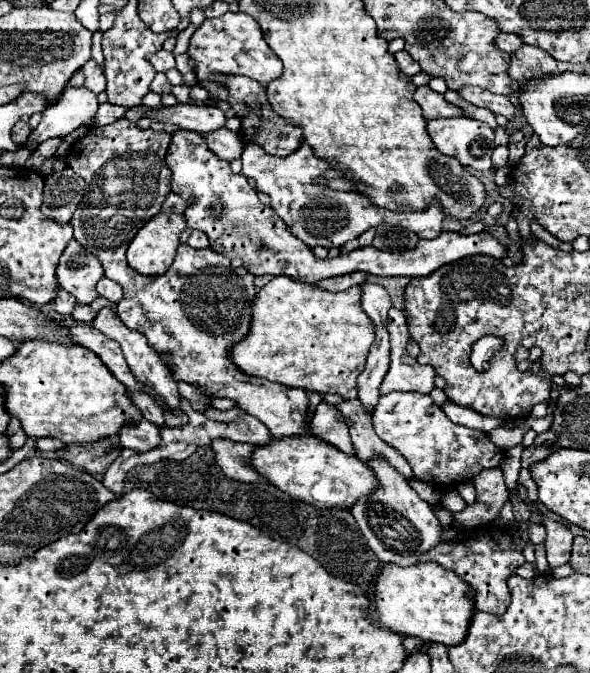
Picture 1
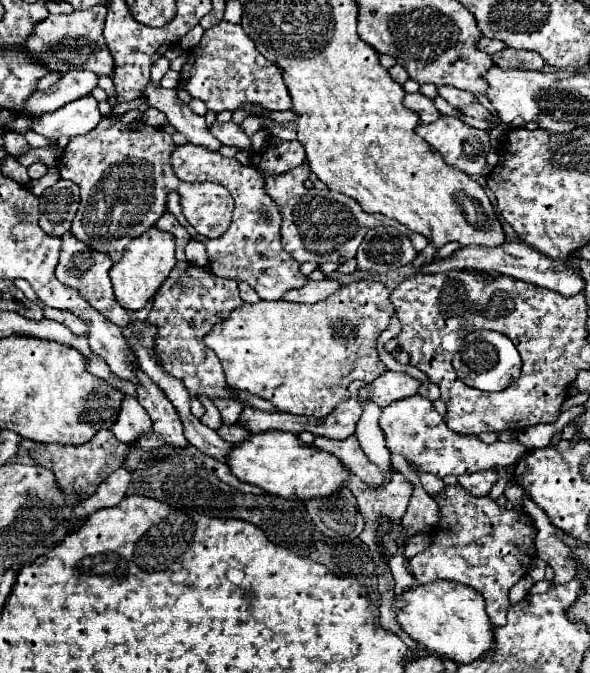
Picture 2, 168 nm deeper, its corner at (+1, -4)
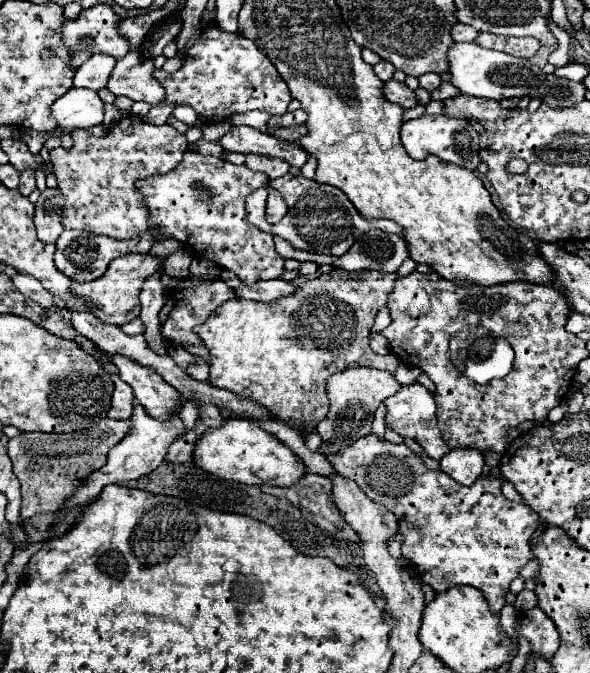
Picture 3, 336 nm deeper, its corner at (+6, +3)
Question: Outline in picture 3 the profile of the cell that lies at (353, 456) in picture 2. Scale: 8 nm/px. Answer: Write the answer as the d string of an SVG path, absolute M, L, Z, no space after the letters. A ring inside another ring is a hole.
M376 434L362 436L354 444L344 446L338 454L328 454L326 458L340 476L354 480L370 500L384 504L400 520L400 534L404 536L402 556L416 564L424 584L438 594L452 586L474 586L484 592L492 612L500 612L504 608L510 582L532 558L530 538L538 528L540 516L530 506L508 500L502 494L502 482L498 478L480 476L472 486L460 486L444 472L428 470L422 458L406 444L392 444L388 440L380 440Z

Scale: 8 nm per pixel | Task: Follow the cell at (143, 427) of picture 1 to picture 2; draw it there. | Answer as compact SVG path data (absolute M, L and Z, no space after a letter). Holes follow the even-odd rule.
M125 397L117 423L111 427L113 435L125 445L135 445L137 439L141 435L147 435L151 429L153 423L147 411L139 405L139 401L135 397Z

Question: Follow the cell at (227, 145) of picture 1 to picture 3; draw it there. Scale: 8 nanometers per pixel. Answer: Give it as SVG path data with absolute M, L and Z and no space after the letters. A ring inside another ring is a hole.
M128 52L116 62L108 80L108 90L114 96L128 96L132 100L142 100L156 106L166 94L164 88L152 80L152 70L152 58L146 58L140 52Z

